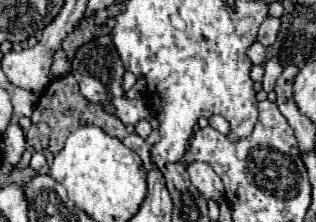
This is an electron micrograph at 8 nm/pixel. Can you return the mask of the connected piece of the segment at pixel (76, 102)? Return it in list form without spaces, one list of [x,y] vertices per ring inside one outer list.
[[[68,73],[68,75],[62,77],[62,79],[54,79],[54,81],[44,89],[44,93],[42,93],[42,97],[40,97],[40,101],[36,103],[36,109],[34,109],[34,113],[32,113],[32,123],[40,123],[40,121],[44,121],[46,125],[50,125],[50,129],[52,129],[50,147],[48,147],[50,153],[58,153],[58,151],[64,147],[64,141],[68,139],[68,135],[70,135],[74,129],[82,127],[84,123],[86,123],[86,125],[92,125],[92,123],[94,123],[96,127],[104,129],[108,135],[118,137],[118,139],[124,139],[124,137],[128,135],[128,131],[126,131],[126,127],[124,127],[124,123],[122,123],[120,119],[116,119],[116,117],[112,117],[110,113],[106,113],[100,105],[92,105],[90,101],[86,101],[86,99],[78,93],[78,83],[76,83],[76,79],[74,79],[72,73]]]

